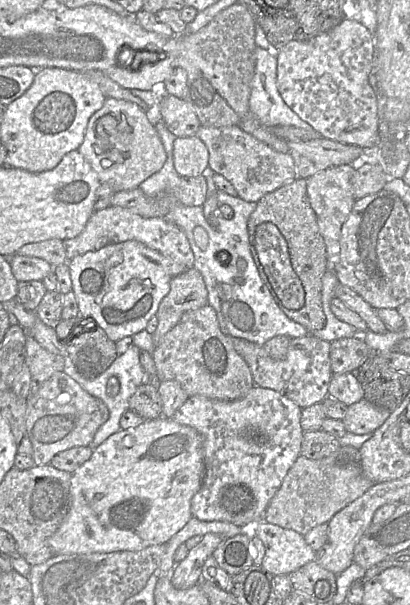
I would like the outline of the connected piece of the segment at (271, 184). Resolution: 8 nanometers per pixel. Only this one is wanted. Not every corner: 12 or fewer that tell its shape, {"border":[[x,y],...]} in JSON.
{"border":[[239,125],[201,126],[208,172],[242,200],[297,178],[290,152]]}

